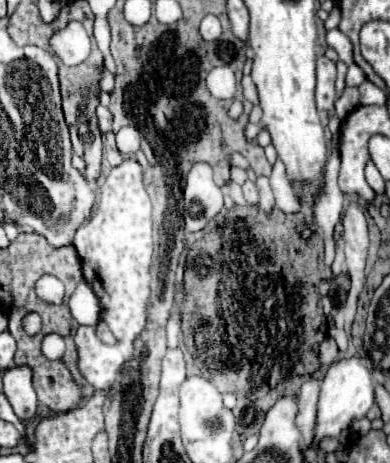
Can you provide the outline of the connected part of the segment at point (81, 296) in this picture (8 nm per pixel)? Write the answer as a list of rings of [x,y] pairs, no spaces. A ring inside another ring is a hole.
[[[81,278],[73,296],[69,298],[69,310],[79,324],[85,324],[85,326],[97,324],[97,318],[101,314],[101,302],[97,300],[97,294],[93,292],[93,288],[89,288],[85,278]]]

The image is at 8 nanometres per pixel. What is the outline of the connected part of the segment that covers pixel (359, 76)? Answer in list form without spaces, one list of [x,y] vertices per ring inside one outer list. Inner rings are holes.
[[[351,64],[347,70],[347,76],[345,76],[345,84],[347,86],[359,86],[363,80],[365,80],[363,70],[357,64]]]

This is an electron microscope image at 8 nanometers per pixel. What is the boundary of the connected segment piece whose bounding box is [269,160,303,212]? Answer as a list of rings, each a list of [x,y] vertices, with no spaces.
[[[277,160],[273,164],[273,172],[269,176],[269,182],[271,182],[271,188],[277,198],[277,208],[283,208],[285,212],[299,212],[303,208],[303,204],[295,198],[295,190],[285,174],[285,166],[281,160]]]

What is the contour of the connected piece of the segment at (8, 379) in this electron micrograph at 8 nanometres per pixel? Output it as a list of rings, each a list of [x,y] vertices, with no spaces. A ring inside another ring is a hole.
[[[27,366],[11,368],[3,374],[3,392],[9,398],[19,420],[35,418],[37,396],[31,386],[31,370]]]

